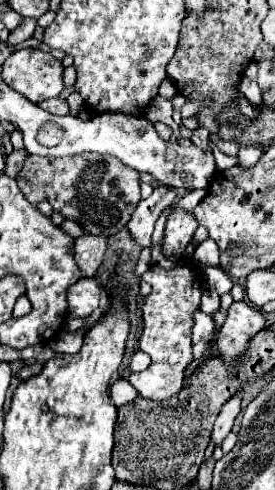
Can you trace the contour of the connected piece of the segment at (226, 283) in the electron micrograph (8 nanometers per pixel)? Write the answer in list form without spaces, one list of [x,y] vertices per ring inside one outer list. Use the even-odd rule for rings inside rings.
[[[214,267],[205,268],[203,270],[203,277],[205,282],[214,287],[220,296],[229,293],[234,285],[233,281],[227,276],[225,271]]]

